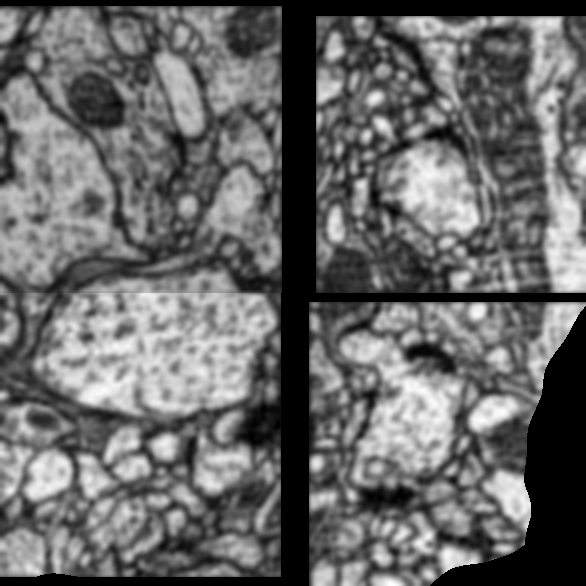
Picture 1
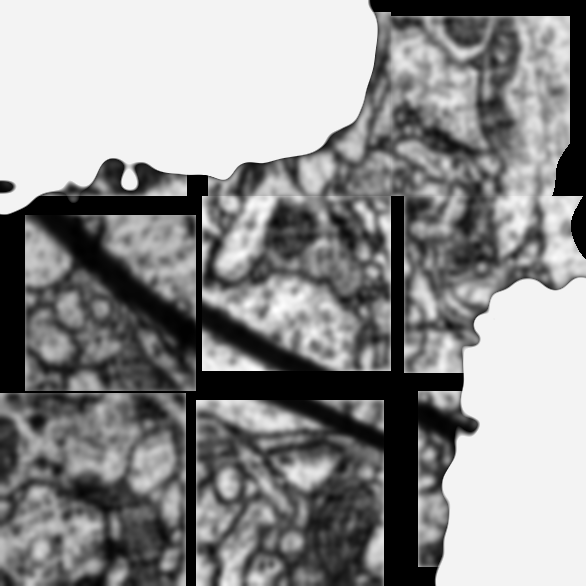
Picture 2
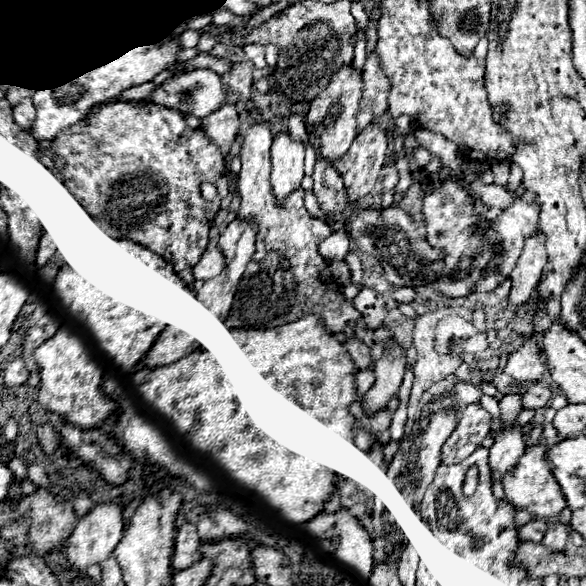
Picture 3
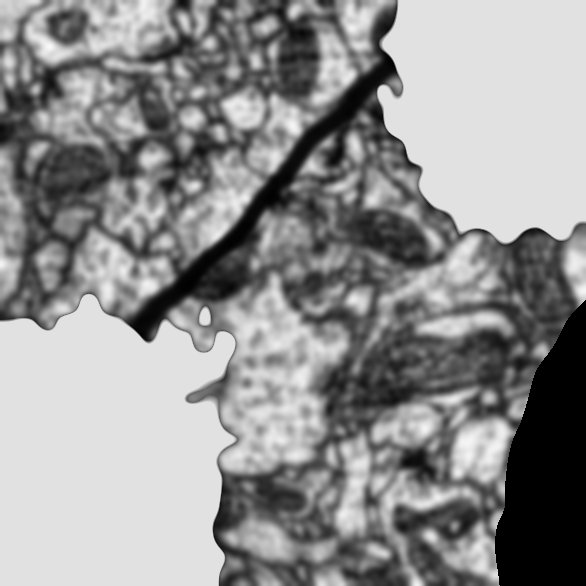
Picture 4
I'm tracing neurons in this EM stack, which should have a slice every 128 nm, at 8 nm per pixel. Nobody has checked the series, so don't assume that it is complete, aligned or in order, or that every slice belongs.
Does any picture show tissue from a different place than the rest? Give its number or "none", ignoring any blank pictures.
none

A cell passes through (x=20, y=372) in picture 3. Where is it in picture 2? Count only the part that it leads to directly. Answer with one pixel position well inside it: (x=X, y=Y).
(x=100, y=308)

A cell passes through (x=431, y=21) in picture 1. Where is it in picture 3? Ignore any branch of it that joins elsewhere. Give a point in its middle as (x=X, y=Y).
(x=461, y=4)

